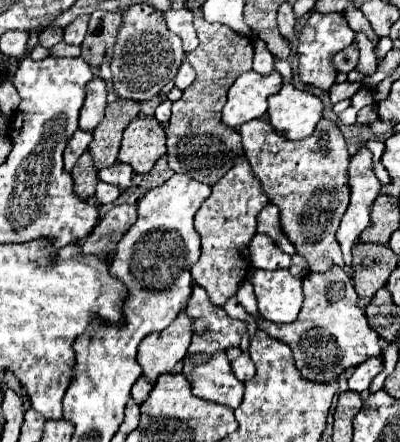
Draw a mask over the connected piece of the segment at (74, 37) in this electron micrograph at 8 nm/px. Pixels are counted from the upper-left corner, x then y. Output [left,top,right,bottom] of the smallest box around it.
[63,16,89,44]

